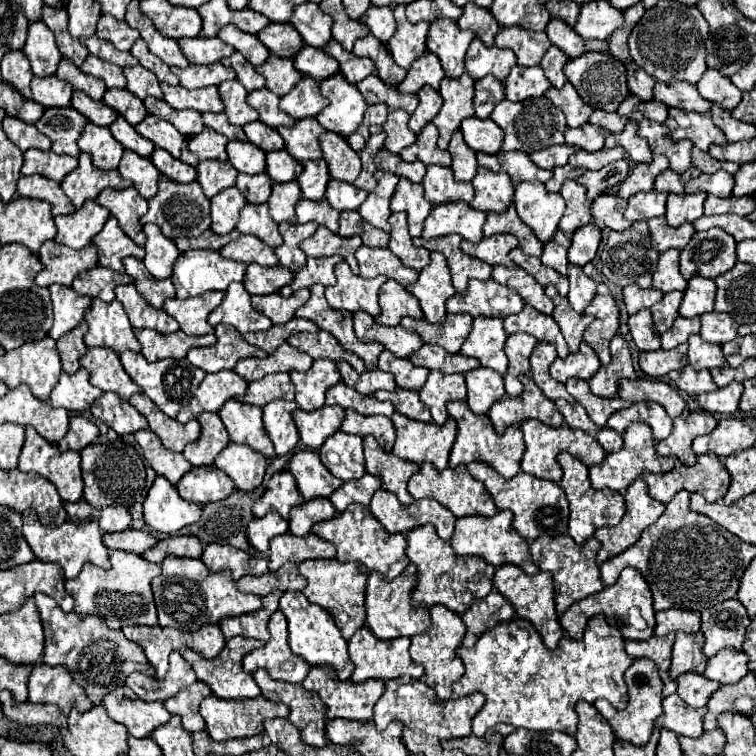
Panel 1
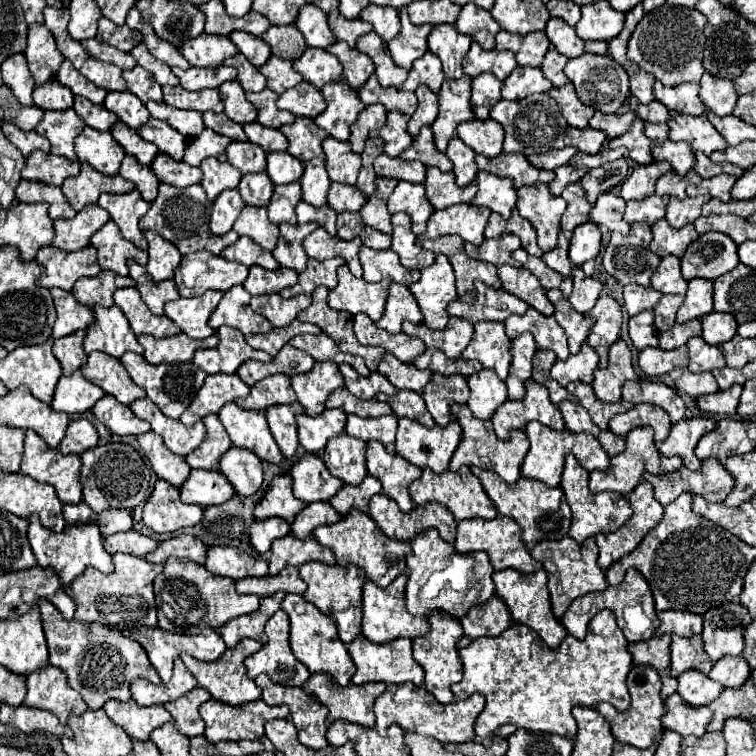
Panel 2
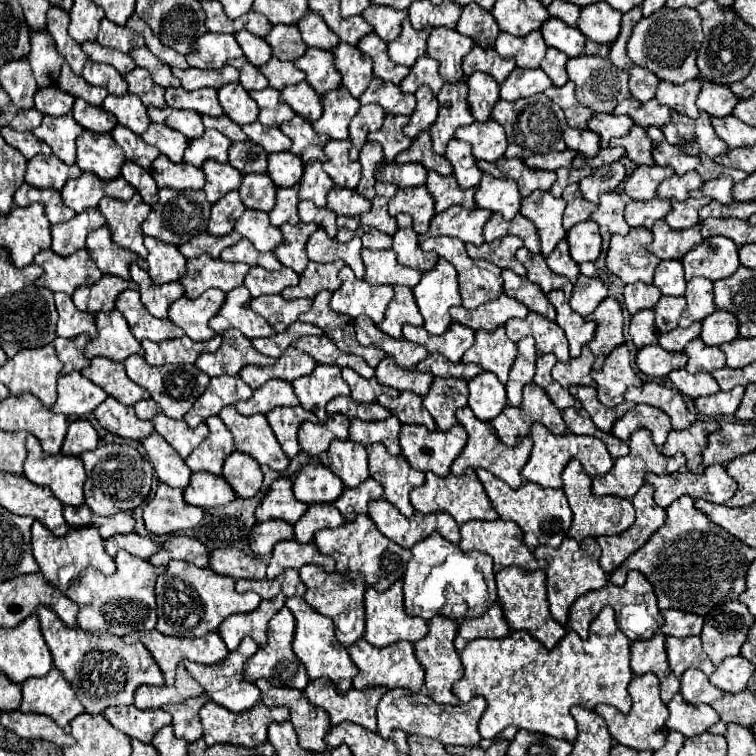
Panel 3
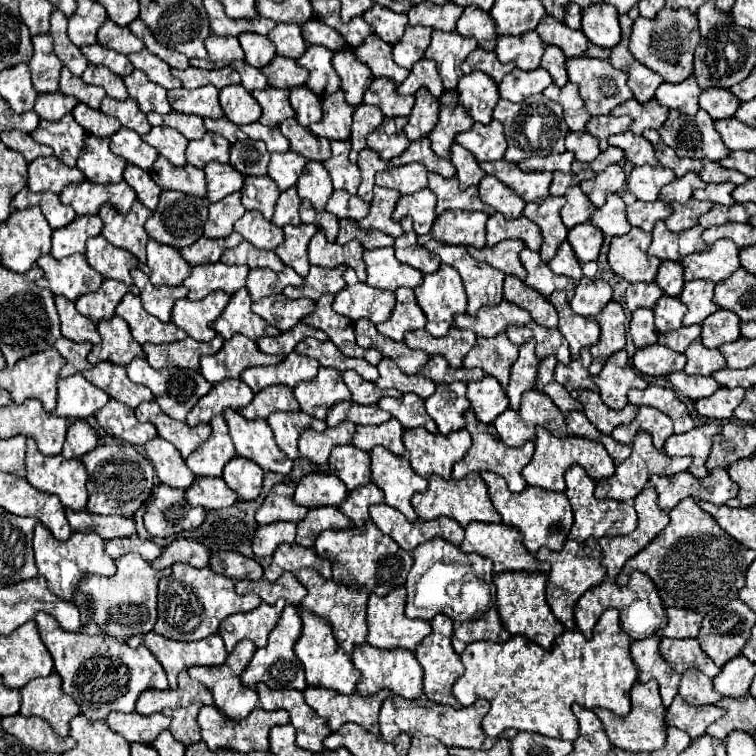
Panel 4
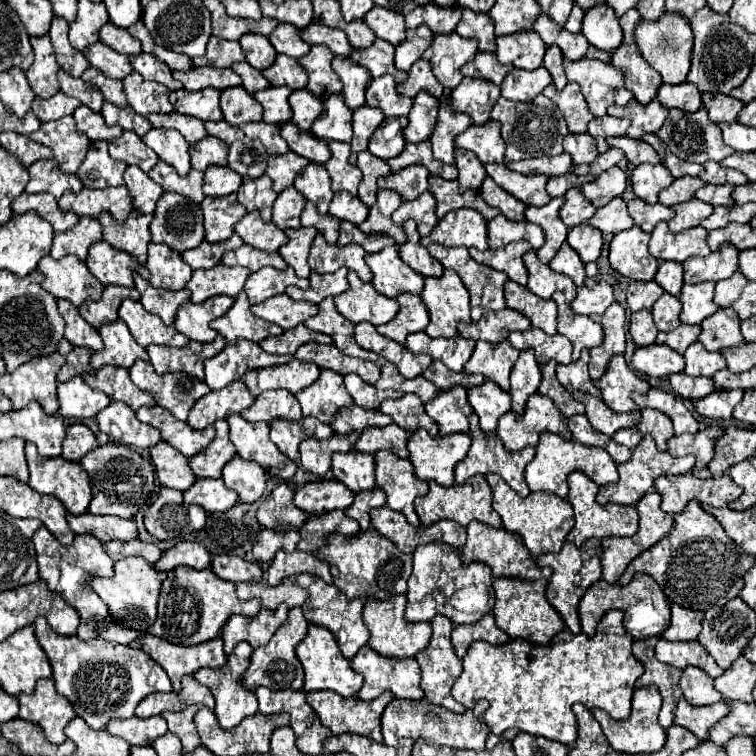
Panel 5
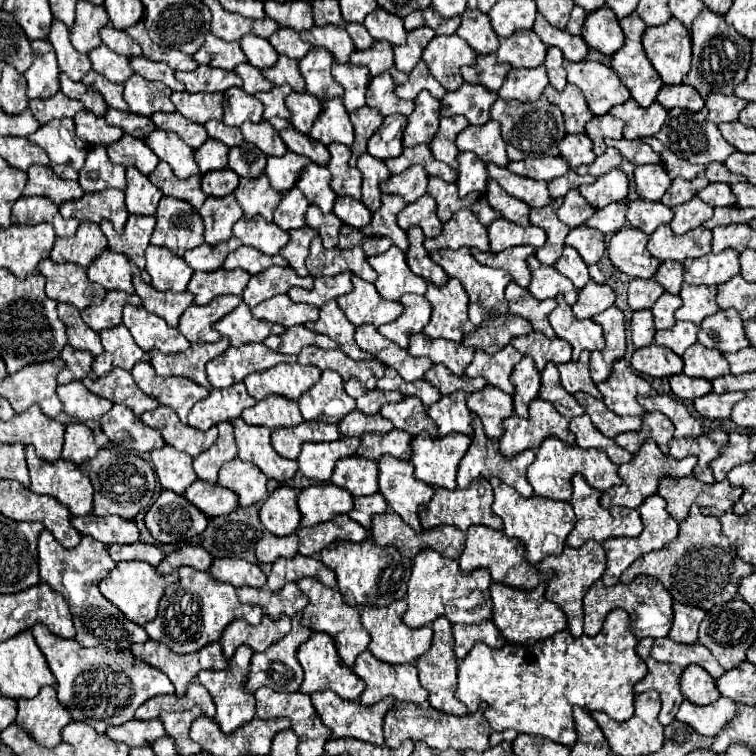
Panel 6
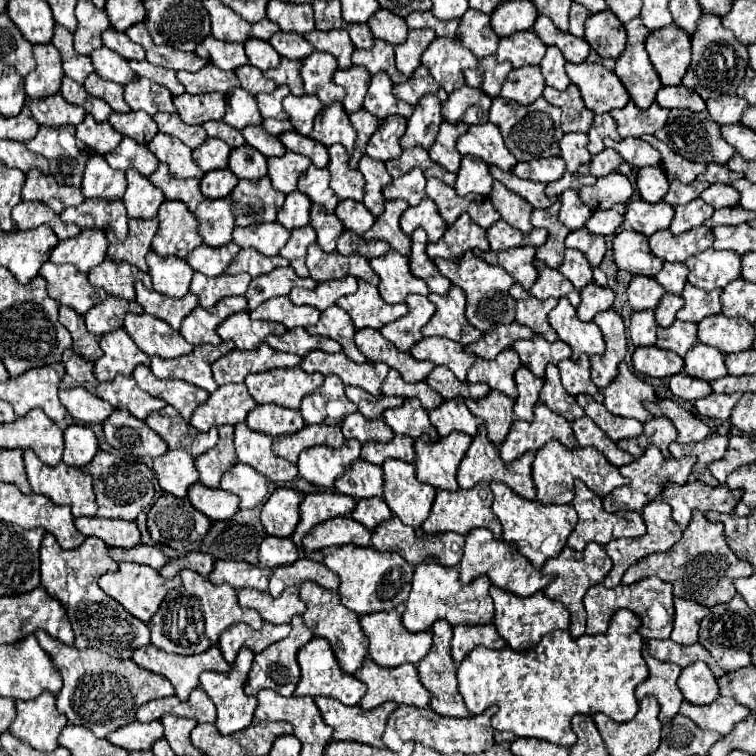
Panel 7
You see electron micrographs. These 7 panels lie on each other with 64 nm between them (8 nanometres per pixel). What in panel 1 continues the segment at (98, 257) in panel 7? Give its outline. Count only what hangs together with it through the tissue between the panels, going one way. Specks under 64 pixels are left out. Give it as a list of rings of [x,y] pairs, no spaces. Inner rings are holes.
[[[88,200],[74,214],[54,218],[56,228],[58,228],[54,242],[64,244],[64,246],[74,248],[74,250],[80,250],[86,244],[90,244],[92,238],[102,230],[108,216],[110,216],[110,212],[104,206],[96,204],[94,200]]]

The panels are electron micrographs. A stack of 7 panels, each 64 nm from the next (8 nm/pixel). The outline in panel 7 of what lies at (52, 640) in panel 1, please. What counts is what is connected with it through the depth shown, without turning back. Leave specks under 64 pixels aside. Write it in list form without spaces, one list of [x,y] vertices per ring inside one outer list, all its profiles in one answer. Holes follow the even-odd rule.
[[[34,632],[34,636],[38,644],[50,654],[64,682],[56,698],[58,712],[68,718],[68,724],[82,724],[90,728],[98,738],[106,738],[108,732],[132,724],[142,704],[156,698],[174,696],[174,688],[168,680],[136,666],[132,660],[114,660],[108,654],[102,654],[92,648],[78,650],[74,646],[66,646],[58,640],[52,640],[46,632]]]

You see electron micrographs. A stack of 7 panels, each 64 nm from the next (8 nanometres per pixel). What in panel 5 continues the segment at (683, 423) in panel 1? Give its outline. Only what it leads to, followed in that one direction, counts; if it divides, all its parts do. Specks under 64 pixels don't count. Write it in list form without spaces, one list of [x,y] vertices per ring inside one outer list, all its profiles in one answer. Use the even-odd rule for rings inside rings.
[[[706,428],[702,432],[696,434],[684,434],[684,436],[674,436],[672,440],[668,440],[668,452],[672,456],[686,456],[686,454],[694,454],[696,456],[696,466],[692,470],[692,474],[696,478],[708,478],[712,476],[708,470],[708,462],[714,456],[714,446],[716,440],[722,436],[724,432],[720,428]]]

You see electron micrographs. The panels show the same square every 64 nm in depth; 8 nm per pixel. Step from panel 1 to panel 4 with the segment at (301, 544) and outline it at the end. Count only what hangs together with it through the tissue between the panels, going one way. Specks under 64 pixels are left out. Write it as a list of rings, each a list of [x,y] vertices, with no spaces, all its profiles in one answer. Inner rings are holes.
[[[282,544],[272,556],[272,564],[264,570],[268,582],[276,582],[284,572],[296,572],[302,568],[316,570],[322,578],[330,578],[330,560],[320,558],[312,548],[300,548],[298,544]]]

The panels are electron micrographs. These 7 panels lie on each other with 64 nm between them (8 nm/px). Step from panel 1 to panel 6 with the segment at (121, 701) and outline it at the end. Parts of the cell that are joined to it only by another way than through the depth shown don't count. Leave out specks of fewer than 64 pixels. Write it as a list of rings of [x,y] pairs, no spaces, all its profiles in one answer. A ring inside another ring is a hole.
[[[128,720],[128,724],[122,724],[122,726],[116,726],[116,728],[108,728],[108,732],[106,732],[106,736],[110,740],[122,742],[128,748],[152,746],[152,742],[162,738],[164,734],[166,732],[164,732],[164,726],[162,726],[160,720],[148,720],[148,722]]]

